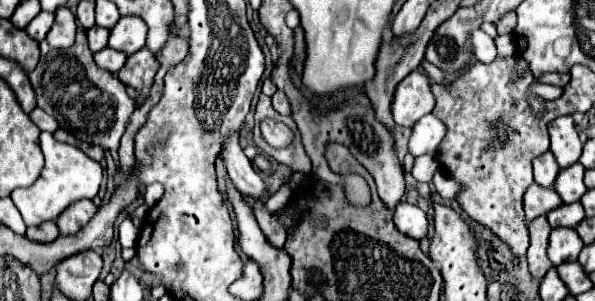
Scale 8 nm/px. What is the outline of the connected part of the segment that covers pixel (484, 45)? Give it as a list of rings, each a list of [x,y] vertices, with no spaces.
[[[477,30],[471,34],[471,42],[473,42],[473,56],[475,60],[487,64],[493,62],[497,58],[497,50],[495,50],[495,42],[491,36],[487,36],[483,30]]]

